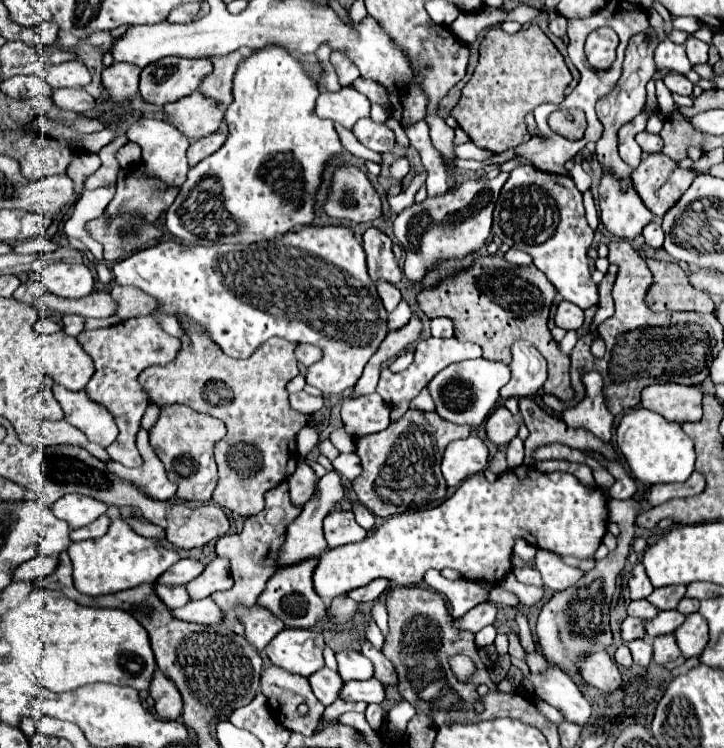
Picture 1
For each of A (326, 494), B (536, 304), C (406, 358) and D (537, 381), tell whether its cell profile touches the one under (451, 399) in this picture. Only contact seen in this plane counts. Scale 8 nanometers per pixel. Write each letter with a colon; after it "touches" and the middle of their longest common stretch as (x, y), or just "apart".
A: apart
B: touches (495, 360)
C: apart
D: touches (506, 384)

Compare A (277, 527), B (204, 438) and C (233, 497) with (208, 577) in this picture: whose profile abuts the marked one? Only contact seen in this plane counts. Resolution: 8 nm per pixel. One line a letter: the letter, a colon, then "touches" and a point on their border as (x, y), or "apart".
A: touches (229, 572)
B: apart
C: apart

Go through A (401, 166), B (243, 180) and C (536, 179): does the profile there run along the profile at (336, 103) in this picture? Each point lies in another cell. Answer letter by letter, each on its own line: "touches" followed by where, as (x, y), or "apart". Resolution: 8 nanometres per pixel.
A: apart
B: touches (317, 114)
C: apart

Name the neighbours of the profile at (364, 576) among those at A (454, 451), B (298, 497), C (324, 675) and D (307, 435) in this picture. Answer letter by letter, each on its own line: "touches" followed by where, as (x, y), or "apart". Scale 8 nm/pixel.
A: touches (469, 477)
B: apart
C: apart
D: apart

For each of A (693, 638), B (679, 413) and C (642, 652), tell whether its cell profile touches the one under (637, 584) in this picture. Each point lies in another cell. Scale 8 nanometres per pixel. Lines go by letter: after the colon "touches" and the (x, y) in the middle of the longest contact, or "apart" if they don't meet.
A: apart
B: apart
C: apart

